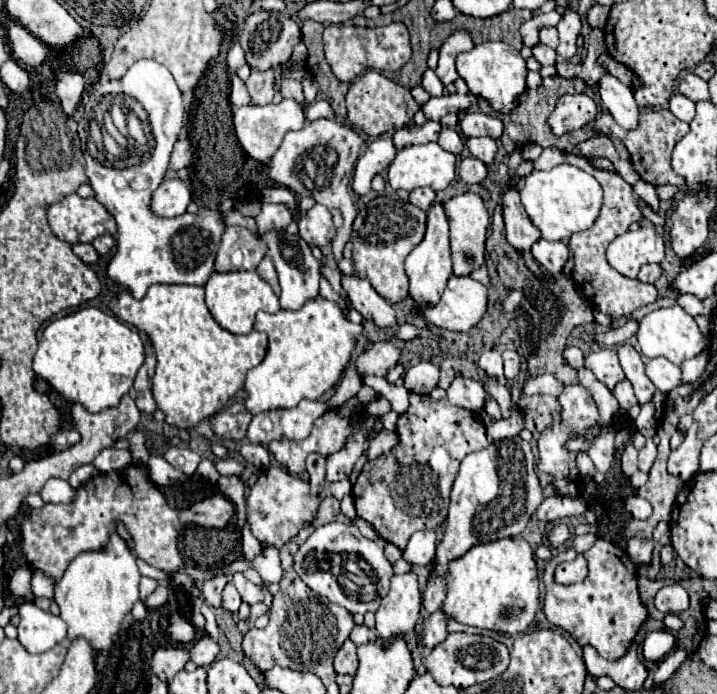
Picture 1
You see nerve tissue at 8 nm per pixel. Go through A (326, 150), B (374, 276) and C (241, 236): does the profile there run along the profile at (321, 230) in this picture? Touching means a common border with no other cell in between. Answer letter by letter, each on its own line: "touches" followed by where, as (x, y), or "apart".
A: touches (331, 217)
B: apart
C: apart

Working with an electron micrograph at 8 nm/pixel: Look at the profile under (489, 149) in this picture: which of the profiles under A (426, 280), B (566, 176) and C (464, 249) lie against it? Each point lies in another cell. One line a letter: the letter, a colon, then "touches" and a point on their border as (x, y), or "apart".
A: apart
B: apart
C: apart

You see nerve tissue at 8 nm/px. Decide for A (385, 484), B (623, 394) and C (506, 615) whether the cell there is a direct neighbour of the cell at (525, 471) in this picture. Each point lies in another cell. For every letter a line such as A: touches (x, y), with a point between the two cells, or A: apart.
A: touches (456, 475)
B: apart
C: touches (464, 554)

